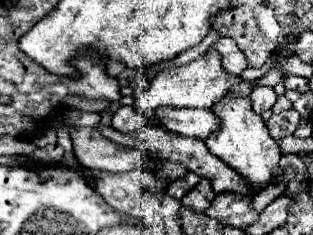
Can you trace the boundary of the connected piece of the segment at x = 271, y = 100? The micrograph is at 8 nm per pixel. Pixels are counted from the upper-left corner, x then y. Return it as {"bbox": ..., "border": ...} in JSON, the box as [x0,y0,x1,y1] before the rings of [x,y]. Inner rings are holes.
{"bbox":[250,85,276,113],"border":[[[256,85],[254,91],[250,93],[250,99],[252,99],[252,109],[254,113],[262,113],[266,109],[272,109],[272,105],[276,103],[276,93],[272,87],[262,87],[262,85]]]}

